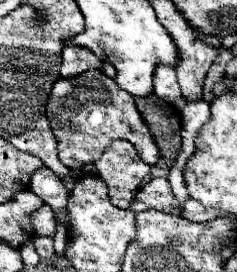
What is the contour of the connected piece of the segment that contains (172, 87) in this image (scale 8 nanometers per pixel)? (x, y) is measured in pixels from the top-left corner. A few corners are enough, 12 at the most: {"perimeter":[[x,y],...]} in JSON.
{"perimeter":[[156,68],[154,92],[178,110],[186,106],[176,70]]}

